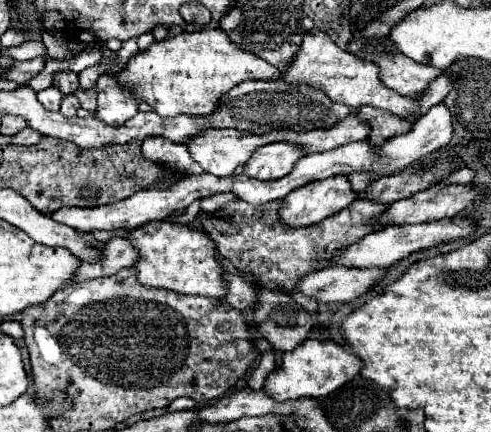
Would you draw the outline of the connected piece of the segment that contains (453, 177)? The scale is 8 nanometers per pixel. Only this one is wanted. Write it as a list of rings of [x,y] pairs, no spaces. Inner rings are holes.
[[[462,166],[458,170],[454,170],[452,174],[448,174],[444,180],[436,182],[434,186],[448,186],[448,184],[470,184],[474,178],[474,172],[468,166]]]

